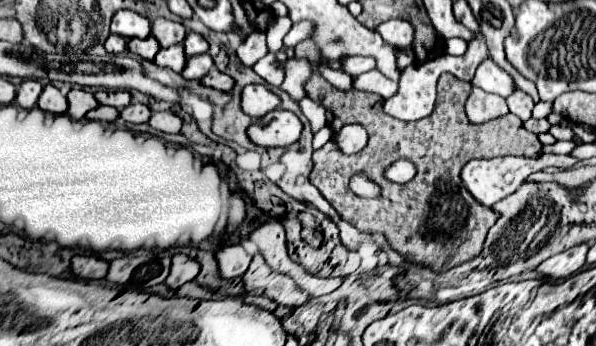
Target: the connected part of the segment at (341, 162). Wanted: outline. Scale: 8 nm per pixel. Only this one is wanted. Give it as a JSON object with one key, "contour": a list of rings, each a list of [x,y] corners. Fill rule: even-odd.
{"contour":[[[311,39],[295,47],[295,57],[309,61],[313,69],[313,77],[305,83],[305,93],[327,109],[331,131],[339,133],[343,125],[359,123],[369,135],[367,145],[355,155],[343,155],[335,141],[327,141],[313,153],[315,167],[309,179],[333,205],[333,209],[337,209],[341,219],[353,223],[363,233],[385,235],[389,245],[403,255],[405,261],[429,267],[435,273],[477,257],[483,249],[487,231],[497,221],[497,213],[491,207],[483,207],[467,191],[461,181],[461,169],[471,159],[491,159],[497,155],[539,157],[543,145],[537,135],[529,133],[521,119],[513,113],[473,125],[465,115],[465,101],[471,93],[471,85],[450,73],[439,77],[438,98],[433,113],[419,121],[403,122],[389,117],[381,109],[381,95],[371,95],[355,87],[347,91],[333,87],[319,73],[319,65],[325,63],[331,69],[341,69],[341,61],[325,61],[321,53],[317,53],[317,45],[313,45]],[[399,157],[409,157],[417,165],[417,177],[405,185],[391,183],[383,177],[383,169]],[[357,173],[363,173],[381,187],[381,195],[377,199],[363,199],[349,189],[349,181]]]}

